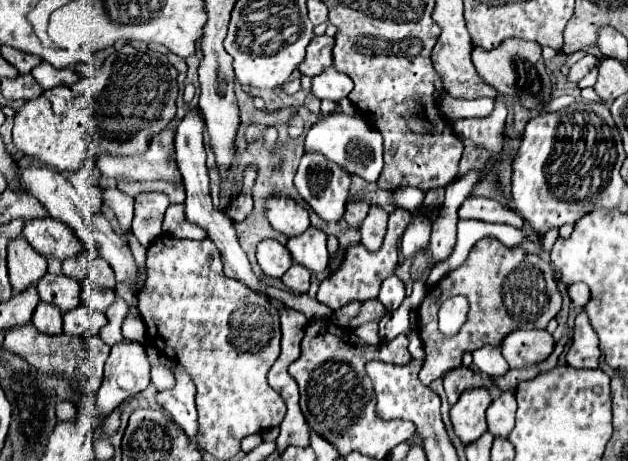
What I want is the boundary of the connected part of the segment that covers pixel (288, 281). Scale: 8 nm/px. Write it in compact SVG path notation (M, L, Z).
M292 265L284 275L282 275L282 283L294 291L294 293L306 293L310 287L310 271L304 269L302 265Z

